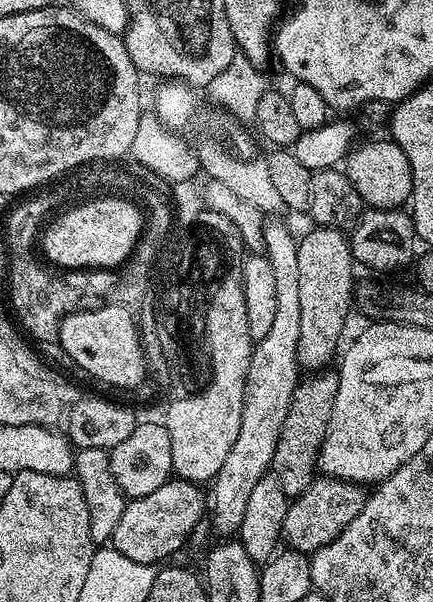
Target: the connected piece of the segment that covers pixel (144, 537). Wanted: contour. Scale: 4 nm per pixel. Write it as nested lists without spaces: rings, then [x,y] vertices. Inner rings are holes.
[[[171,477],[166,483],[159,485],[159,489],[155,489],[155,493],[147,493],[147,497],[129,499],[126,502],[123,517],[119,517],[119,525],[115,525],[111,545],[116,551],[123,553],[123,557],[131,557],[131,561],[150,565],[160,564],[165,561],[160,561],[160,559],[175,554],[182,547],[193,529],[198,525],[203,513],[205,514],[206,507],[207,497],[200,486],[187,482],[185,479]]]

